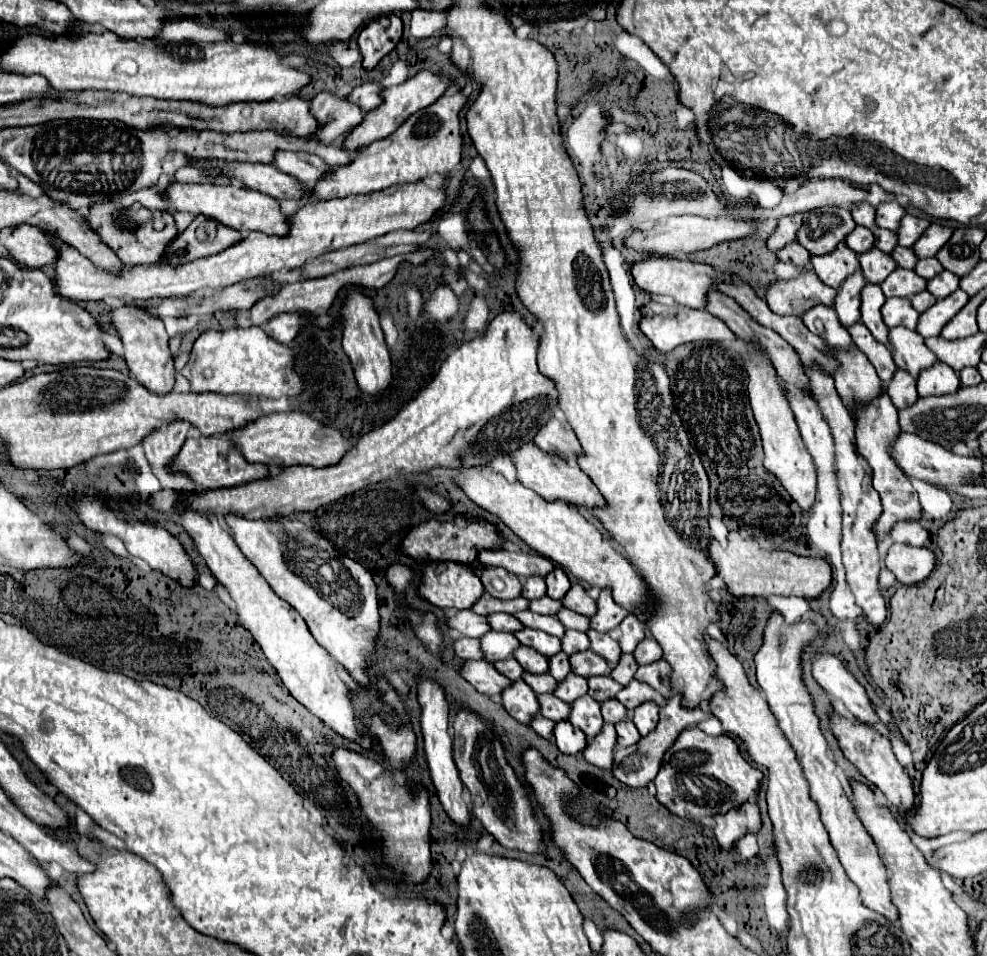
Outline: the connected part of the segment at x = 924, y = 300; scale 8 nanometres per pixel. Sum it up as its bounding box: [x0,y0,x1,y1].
[912,291,936,313]

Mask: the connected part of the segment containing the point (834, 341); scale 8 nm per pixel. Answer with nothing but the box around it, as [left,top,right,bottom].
[802,305,852,347]

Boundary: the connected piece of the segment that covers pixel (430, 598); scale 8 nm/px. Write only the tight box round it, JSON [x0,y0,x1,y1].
[418,561,484,609]

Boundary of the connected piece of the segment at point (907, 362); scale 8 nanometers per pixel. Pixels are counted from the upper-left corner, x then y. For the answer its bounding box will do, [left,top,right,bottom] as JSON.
[888,327,936,377]

